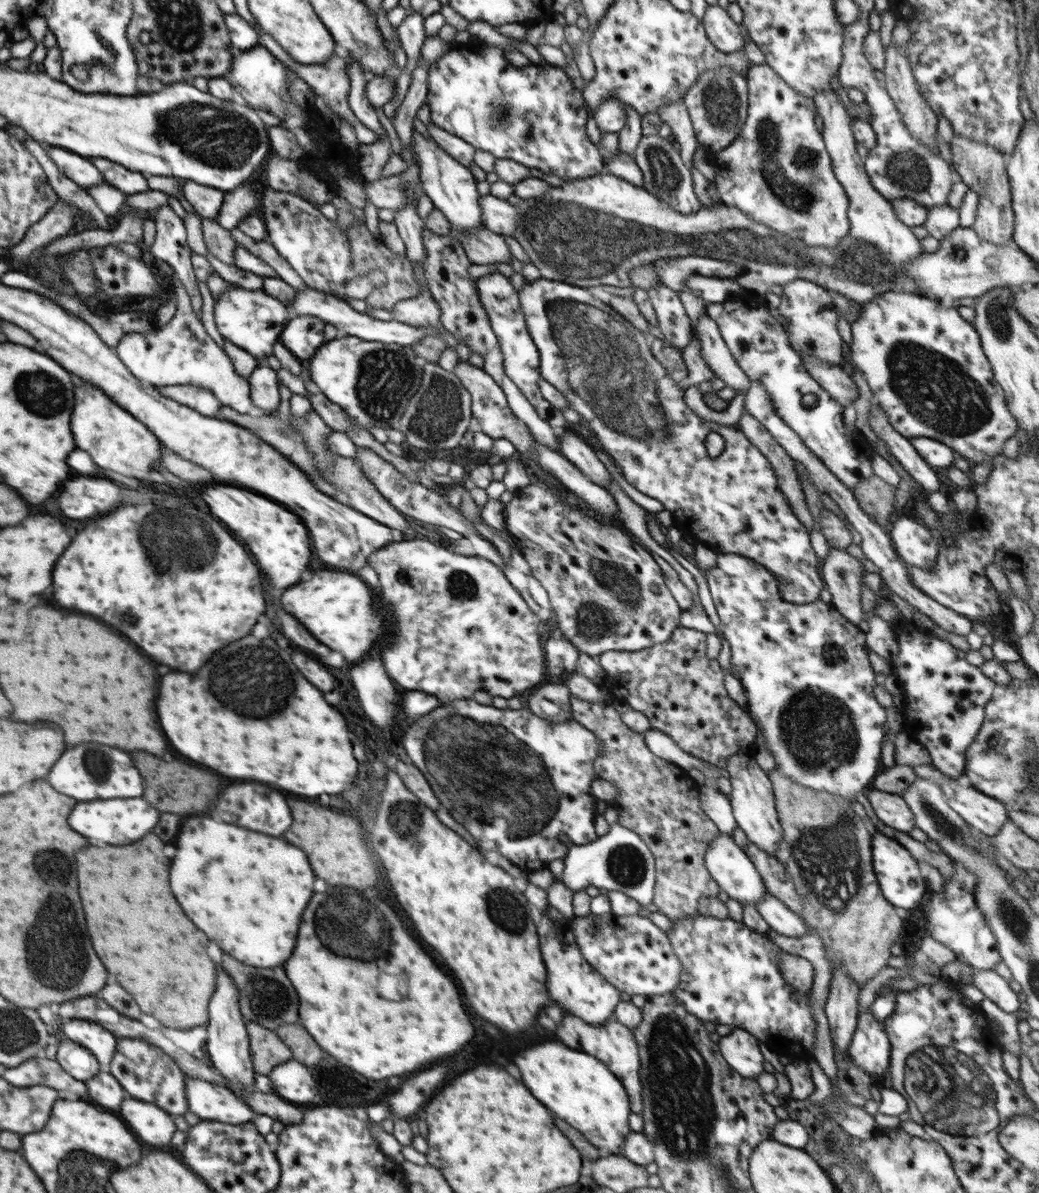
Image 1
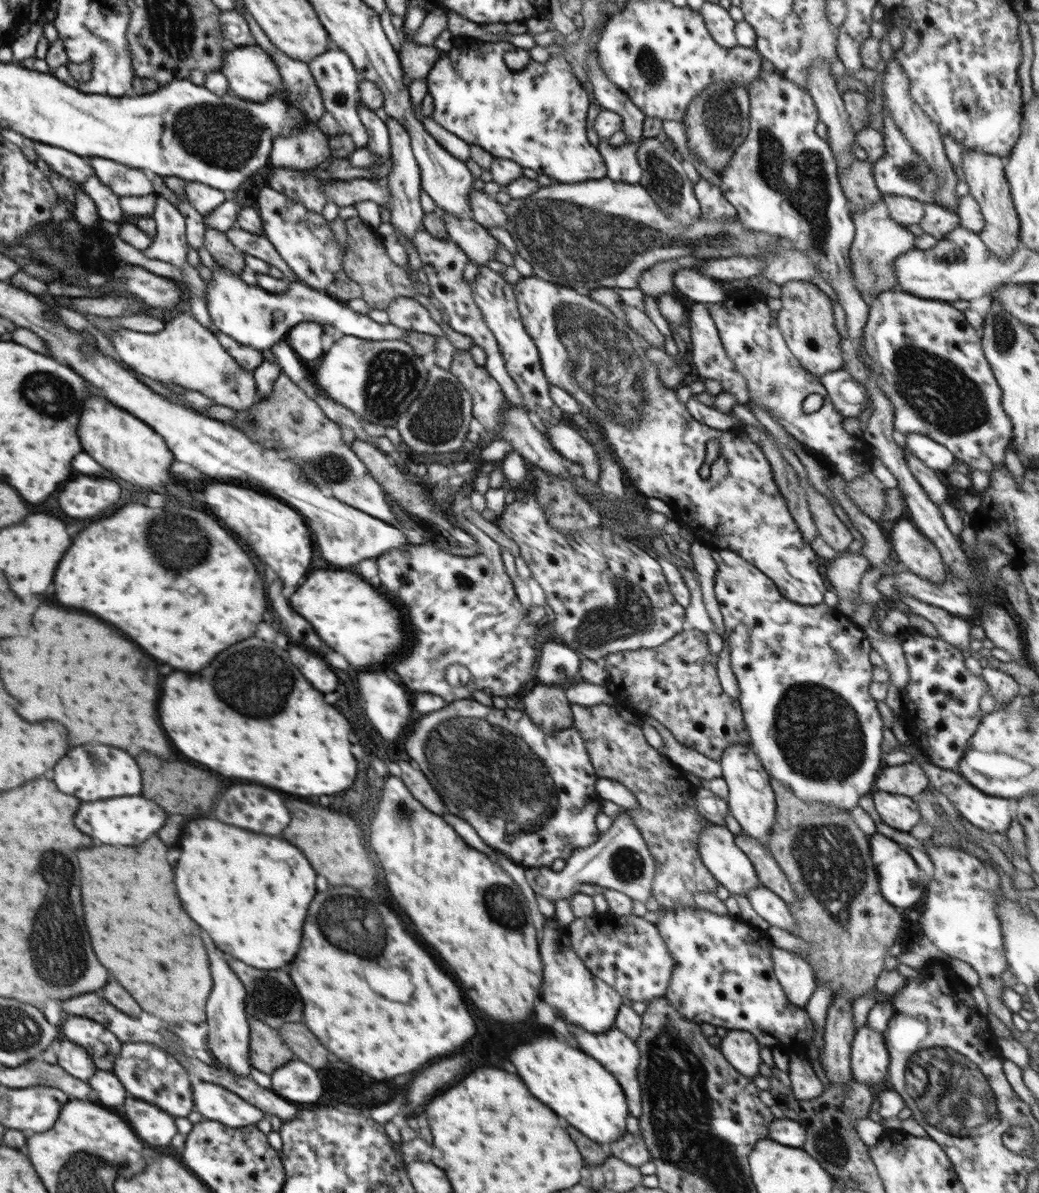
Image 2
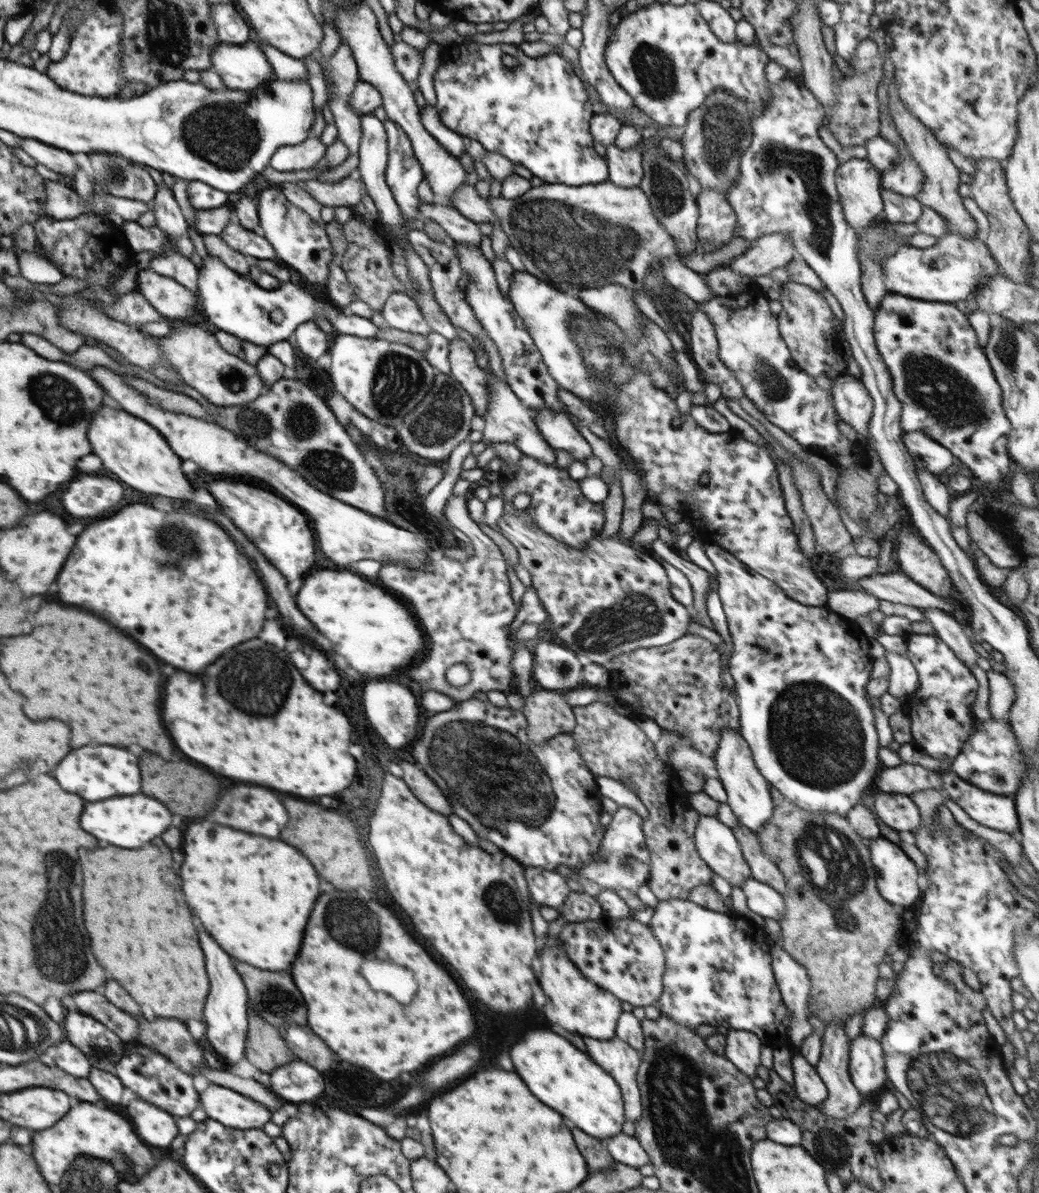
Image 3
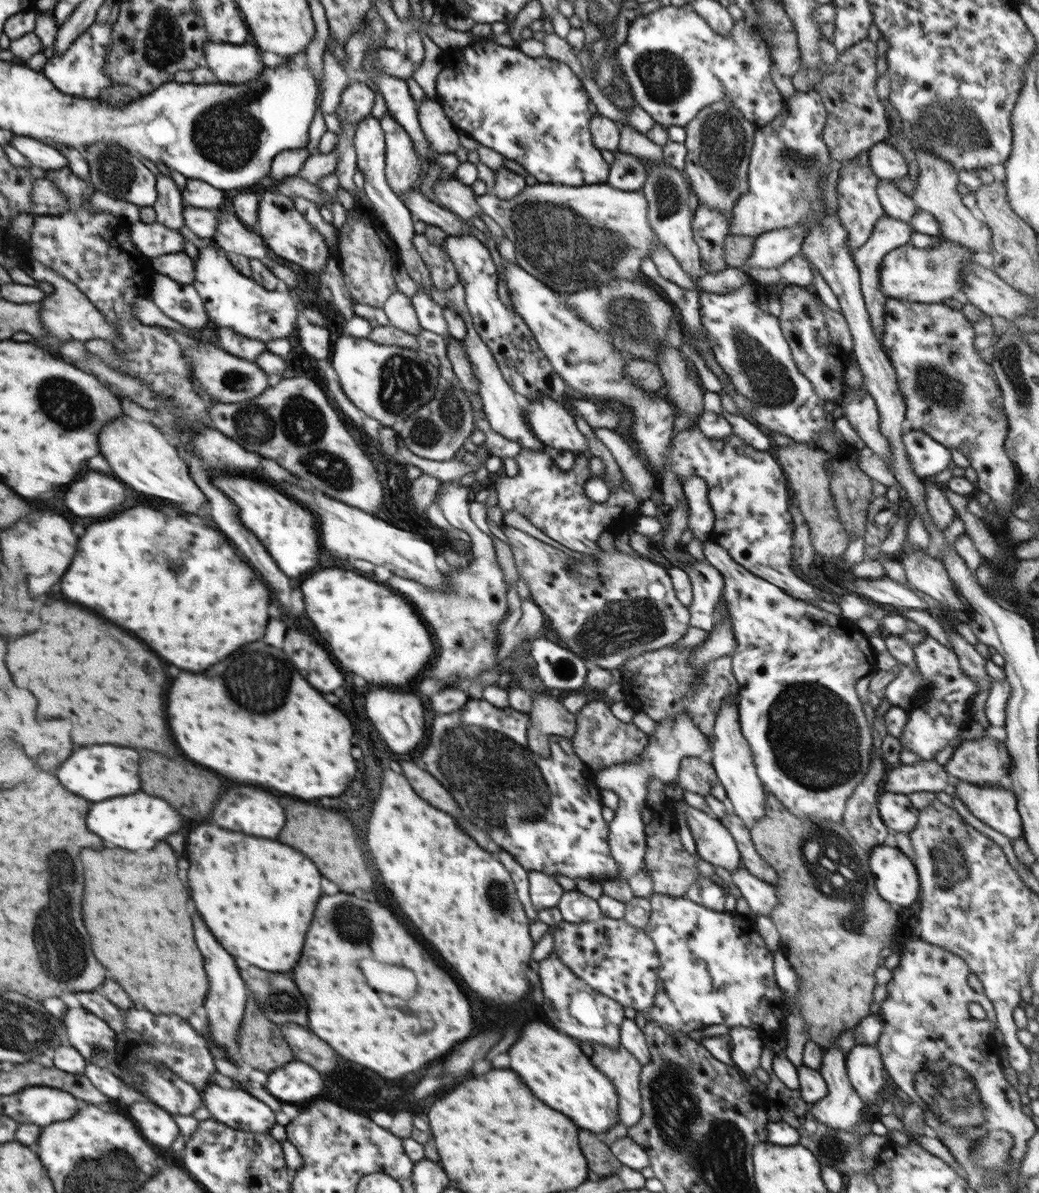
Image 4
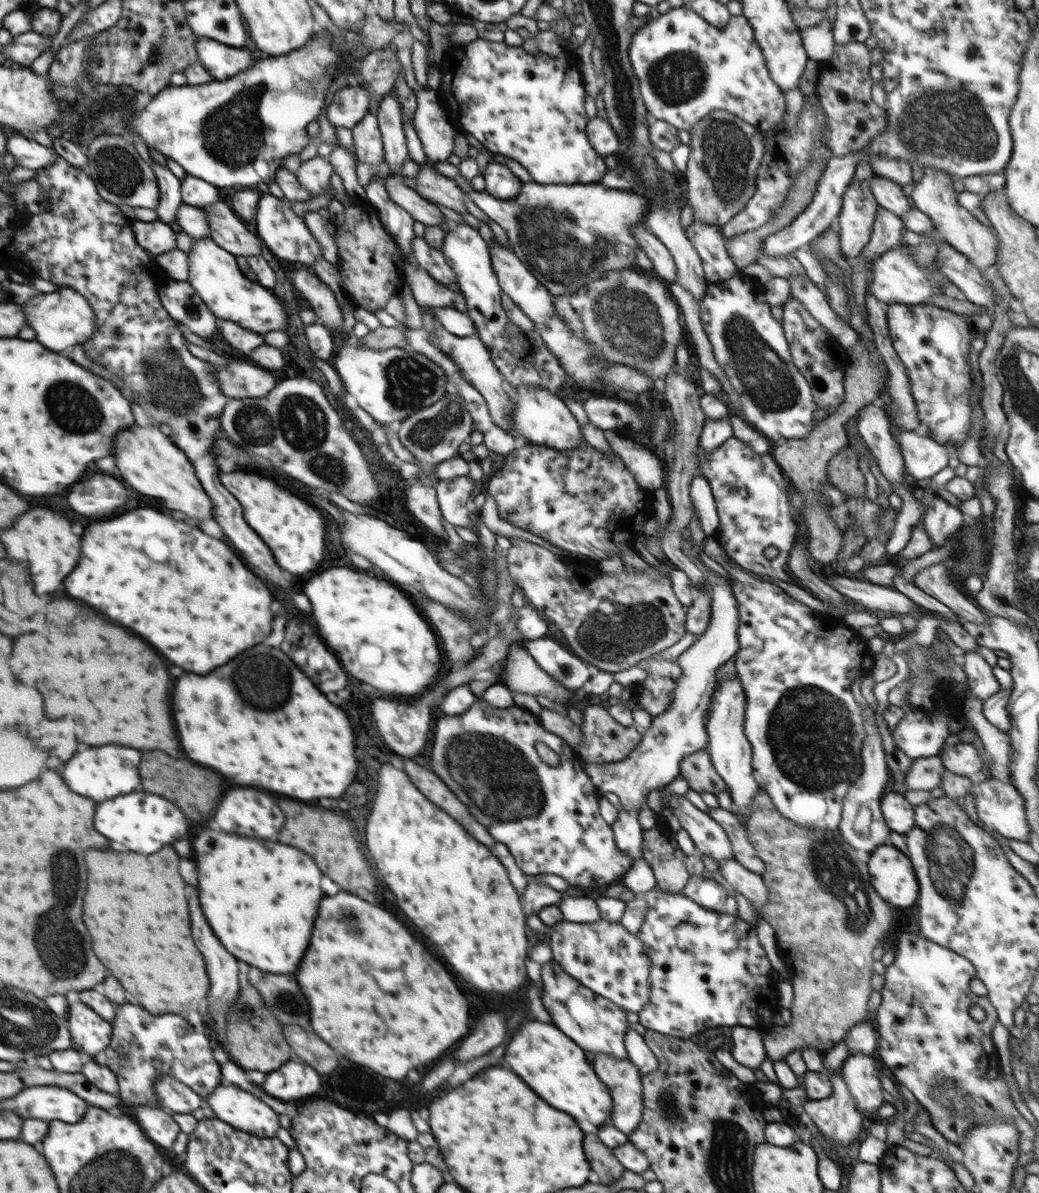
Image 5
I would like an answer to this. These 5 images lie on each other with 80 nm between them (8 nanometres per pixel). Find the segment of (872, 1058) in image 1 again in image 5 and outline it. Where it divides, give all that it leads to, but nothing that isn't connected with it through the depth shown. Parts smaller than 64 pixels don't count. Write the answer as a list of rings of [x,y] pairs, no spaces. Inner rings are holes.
[[[850,1054],[841,1066],[841,1075],[849,1093],[856,1099],[857,1109],[868,1116],[884,1103],[880,1073],[883,1067],[876,1054]]]

